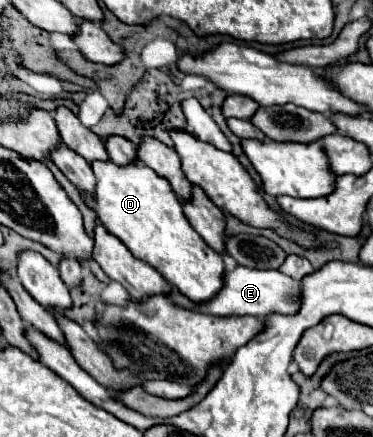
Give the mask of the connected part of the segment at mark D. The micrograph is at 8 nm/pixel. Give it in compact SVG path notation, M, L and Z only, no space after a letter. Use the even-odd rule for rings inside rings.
M94 160L90 166L96 176L96 188L94 192L80 192L80 196L98 214L104 228L120 238L136 258L154 266L190 300L210 300L222 288L222 256L204 244L202 236L190 226L168 180L140 162L120 166L112 160Z

